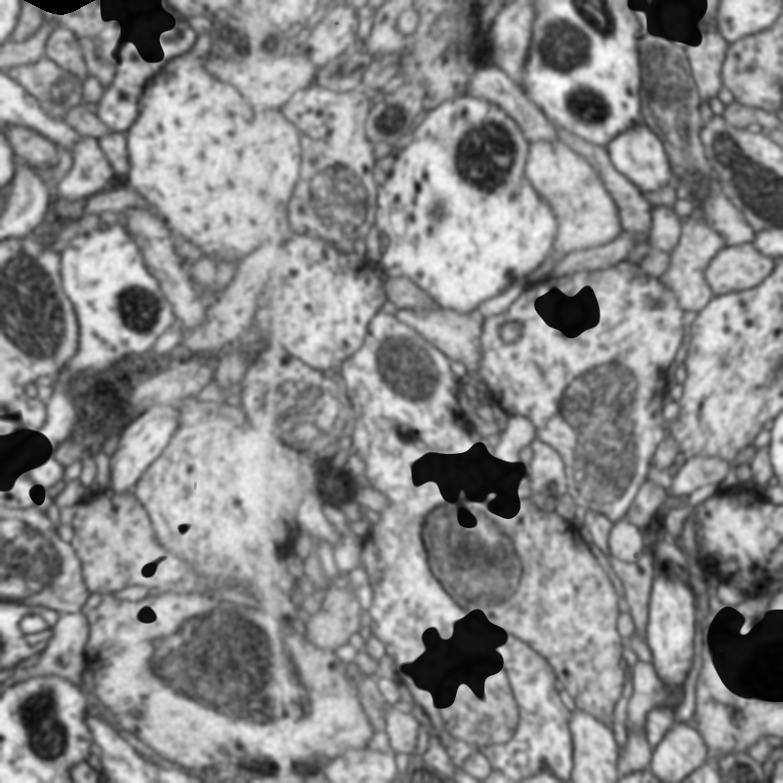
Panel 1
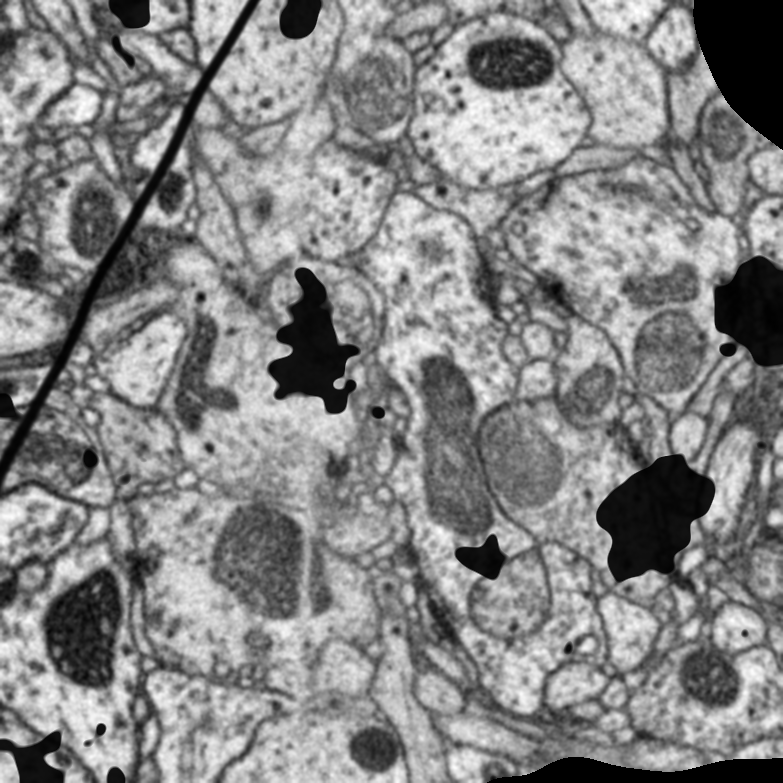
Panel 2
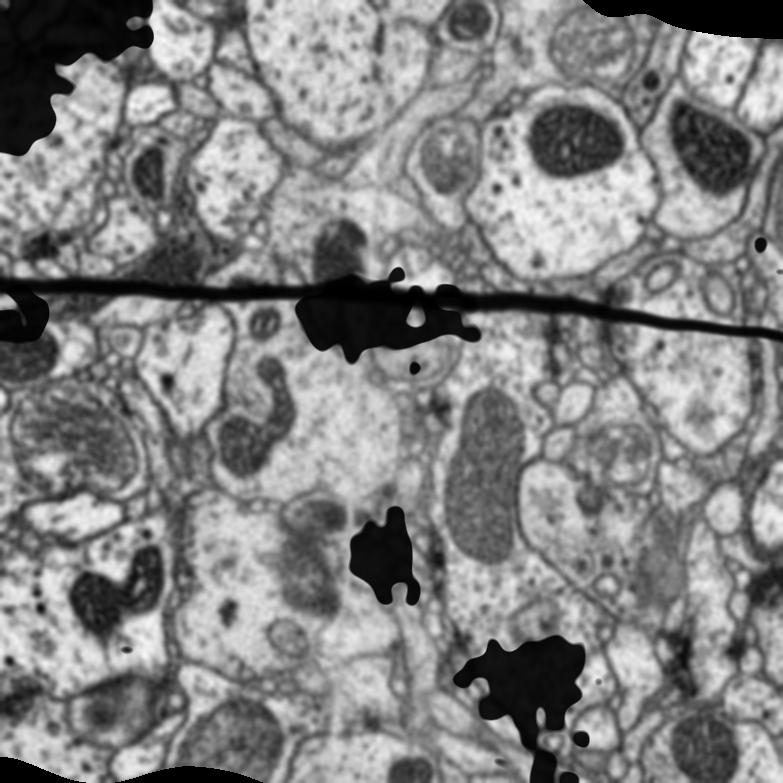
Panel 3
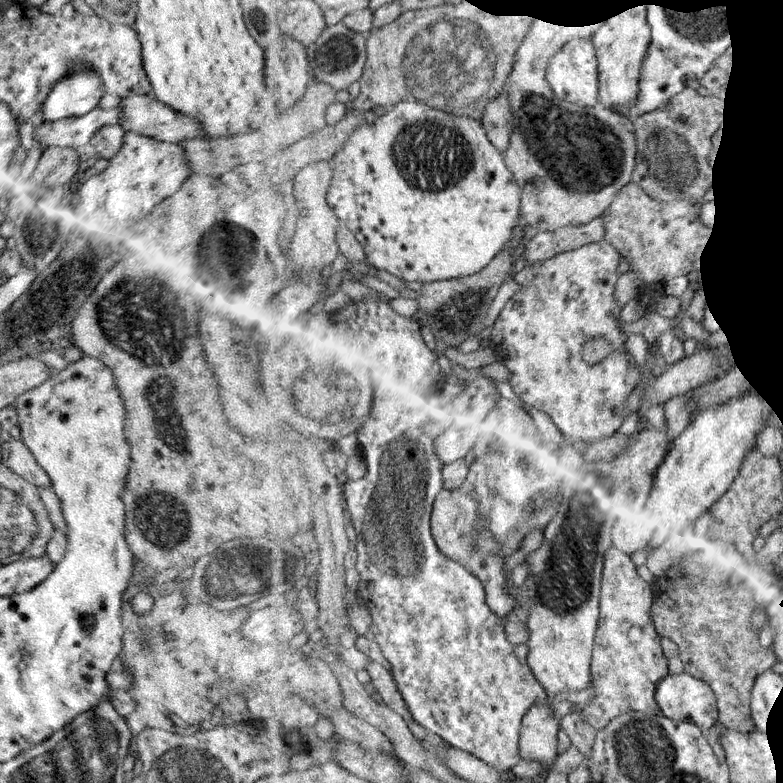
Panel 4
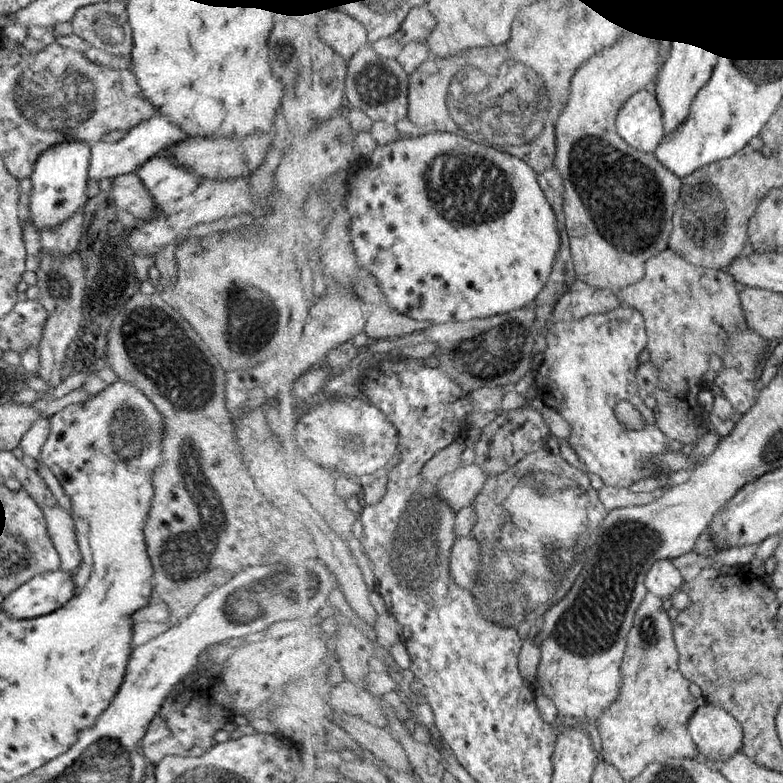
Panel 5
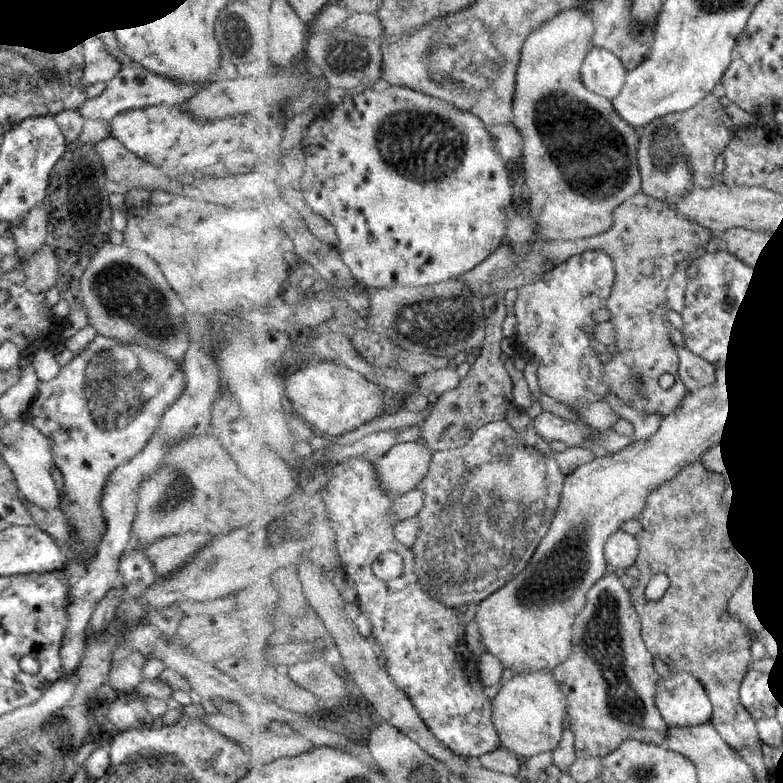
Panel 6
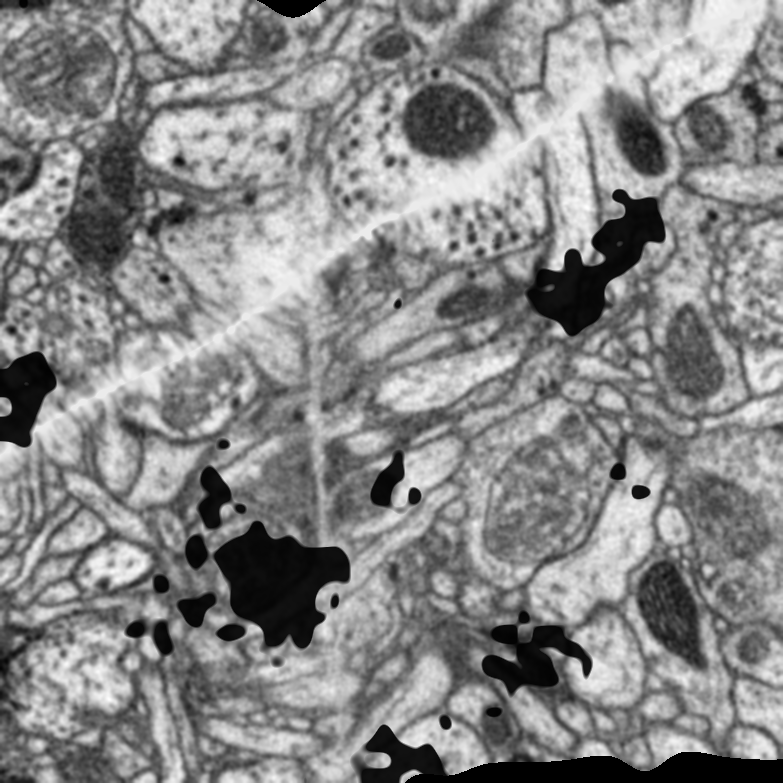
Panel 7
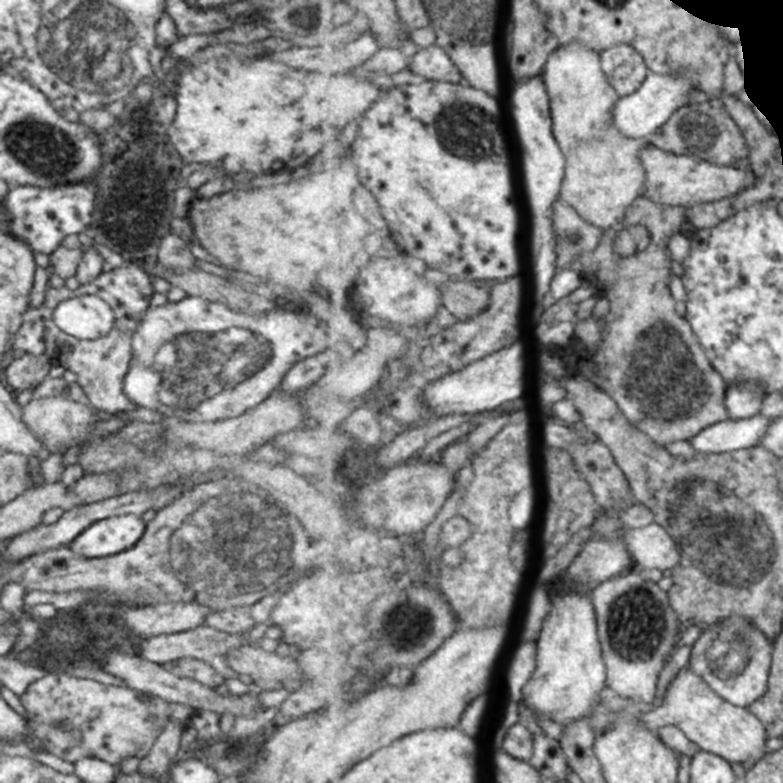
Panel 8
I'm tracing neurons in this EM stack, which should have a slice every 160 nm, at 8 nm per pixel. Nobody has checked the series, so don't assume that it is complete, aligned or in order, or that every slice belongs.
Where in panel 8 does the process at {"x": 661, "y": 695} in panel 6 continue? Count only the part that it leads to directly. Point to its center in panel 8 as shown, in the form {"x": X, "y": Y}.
{"x": 734, "y": 658}

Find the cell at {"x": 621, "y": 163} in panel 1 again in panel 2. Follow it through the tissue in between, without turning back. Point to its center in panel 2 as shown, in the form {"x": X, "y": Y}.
{"x": 676, "y": 42}

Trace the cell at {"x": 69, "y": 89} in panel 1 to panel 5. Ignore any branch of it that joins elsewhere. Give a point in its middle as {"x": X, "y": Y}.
{"x": 103, "y": 27}

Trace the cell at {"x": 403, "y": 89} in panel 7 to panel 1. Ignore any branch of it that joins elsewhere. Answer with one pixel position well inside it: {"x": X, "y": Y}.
{"x": 456, "y": 209}

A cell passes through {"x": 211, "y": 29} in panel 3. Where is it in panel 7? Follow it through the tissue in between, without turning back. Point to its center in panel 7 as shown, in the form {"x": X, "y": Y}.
{"x": 33, "y": 213}

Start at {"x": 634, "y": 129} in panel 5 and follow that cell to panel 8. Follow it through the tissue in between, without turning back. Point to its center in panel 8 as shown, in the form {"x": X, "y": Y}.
{"x": 625, "y": 67}

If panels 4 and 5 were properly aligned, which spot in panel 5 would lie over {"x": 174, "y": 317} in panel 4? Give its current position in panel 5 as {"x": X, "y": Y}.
{"x": 198, "y": 368}

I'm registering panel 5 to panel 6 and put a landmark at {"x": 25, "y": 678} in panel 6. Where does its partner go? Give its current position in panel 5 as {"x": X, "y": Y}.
{"x": 64, "y": 724}

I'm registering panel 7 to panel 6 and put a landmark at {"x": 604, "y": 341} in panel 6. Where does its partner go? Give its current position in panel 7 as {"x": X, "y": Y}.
{"x": 665, "y": 320}

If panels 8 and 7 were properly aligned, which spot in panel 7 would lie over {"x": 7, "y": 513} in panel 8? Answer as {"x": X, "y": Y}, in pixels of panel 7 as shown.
{"x": 33, "y": 538}

